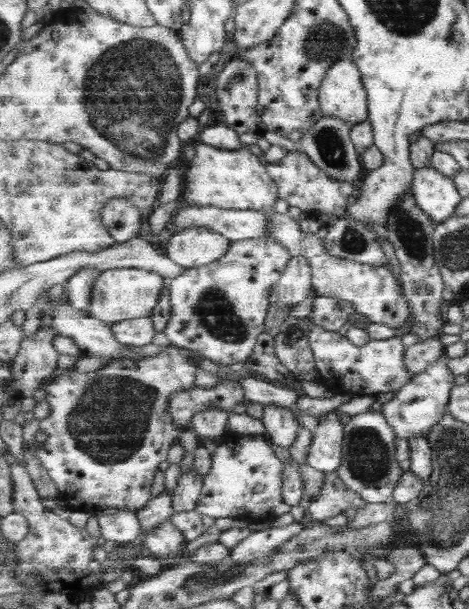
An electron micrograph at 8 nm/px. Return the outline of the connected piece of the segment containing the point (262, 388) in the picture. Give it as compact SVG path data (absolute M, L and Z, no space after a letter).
M247 377L241 381L244 387L245 398L248 401L257 402L263 405L288 406L290 409L296 409L297 402L302 395L296 389L283 387L277 382L268 380L256 380L256 378Z

